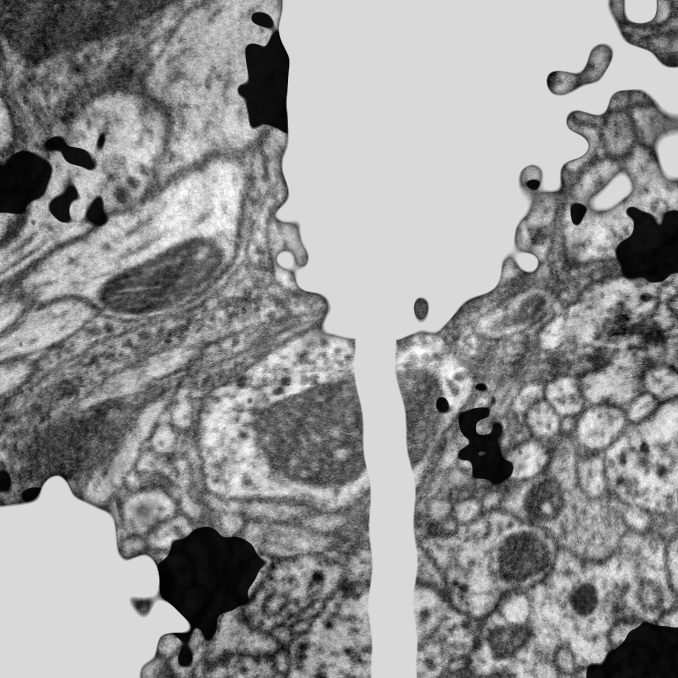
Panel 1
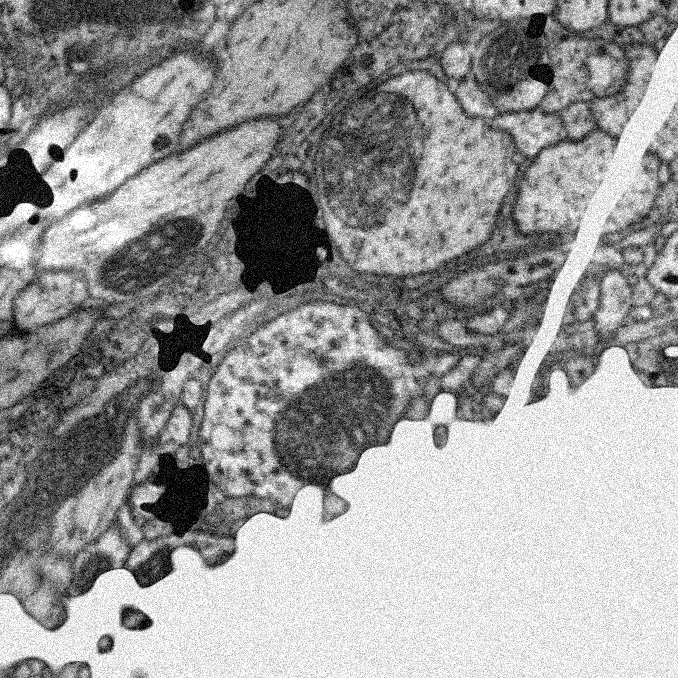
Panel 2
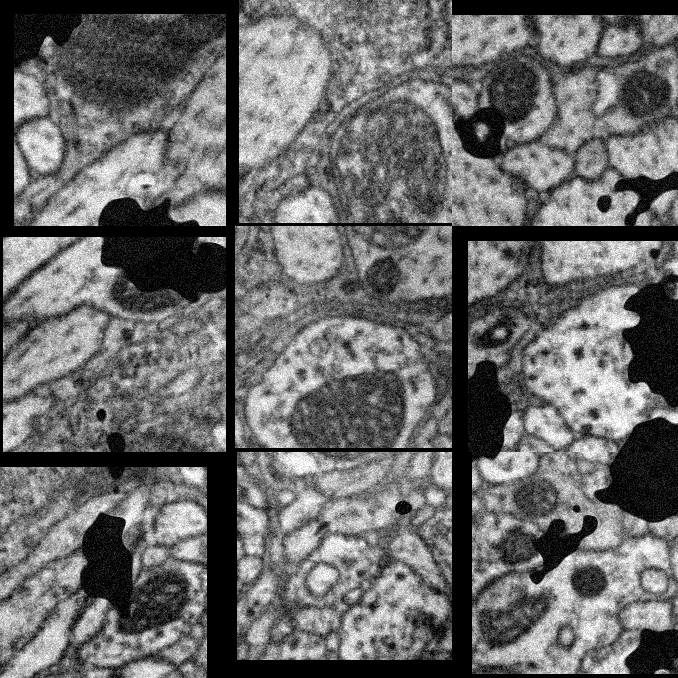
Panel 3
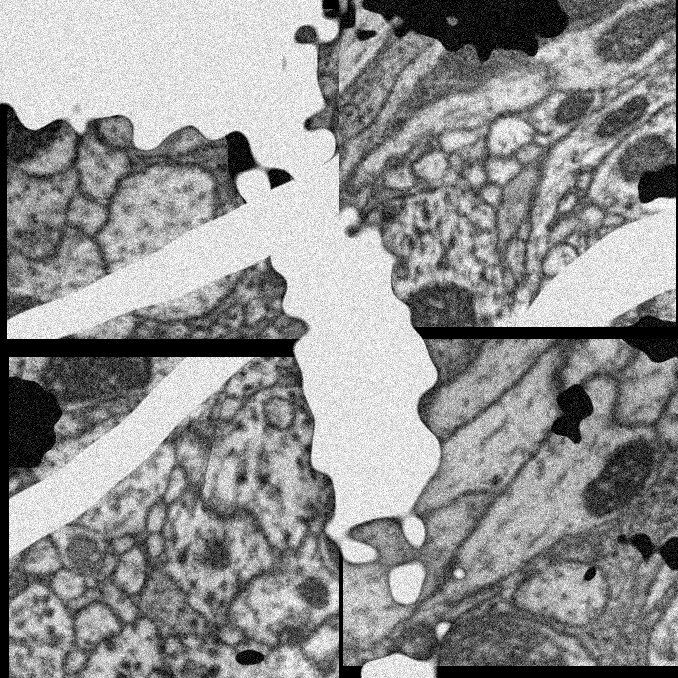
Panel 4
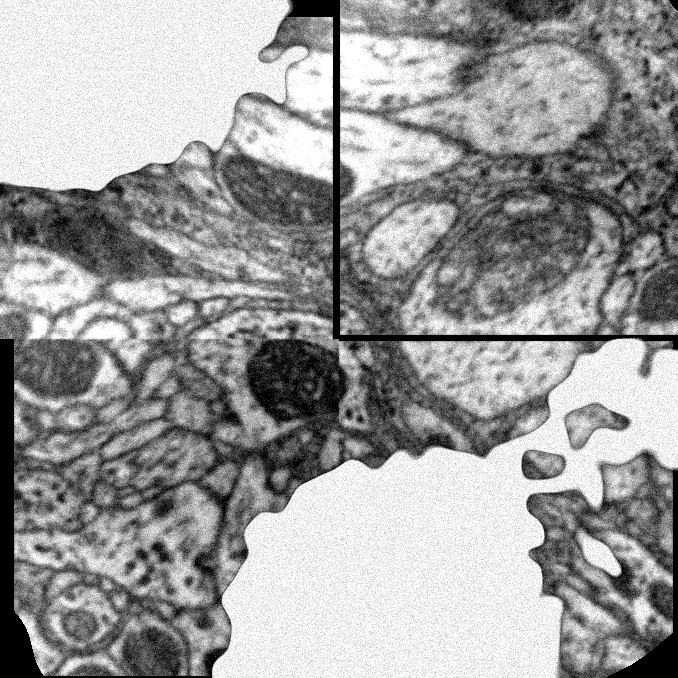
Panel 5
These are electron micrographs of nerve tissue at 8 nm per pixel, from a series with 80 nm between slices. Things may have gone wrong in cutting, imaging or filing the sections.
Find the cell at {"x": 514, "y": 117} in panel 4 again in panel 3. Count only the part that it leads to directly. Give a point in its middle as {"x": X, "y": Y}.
{"x": 176, "y": 521}

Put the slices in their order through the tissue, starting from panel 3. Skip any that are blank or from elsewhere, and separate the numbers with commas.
3, 1, 5, 2, 4

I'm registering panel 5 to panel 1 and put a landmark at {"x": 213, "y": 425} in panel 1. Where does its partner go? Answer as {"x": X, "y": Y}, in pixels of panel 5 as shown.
{"x": 221, "y": 333}

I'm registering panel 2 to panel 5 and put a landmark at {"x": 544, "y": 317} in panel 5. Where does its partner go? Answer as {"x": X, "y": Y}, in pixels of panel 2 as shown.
{"x": 444, "y": 167}

